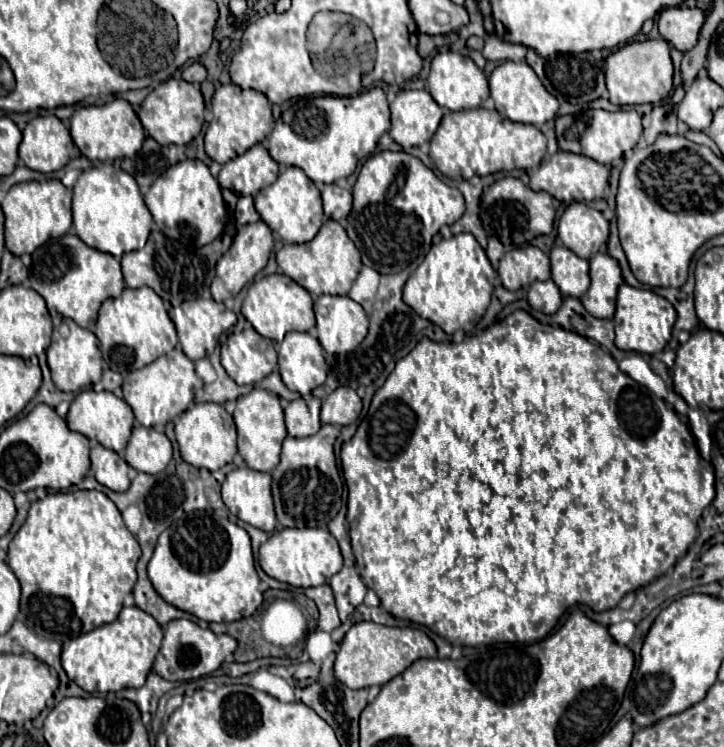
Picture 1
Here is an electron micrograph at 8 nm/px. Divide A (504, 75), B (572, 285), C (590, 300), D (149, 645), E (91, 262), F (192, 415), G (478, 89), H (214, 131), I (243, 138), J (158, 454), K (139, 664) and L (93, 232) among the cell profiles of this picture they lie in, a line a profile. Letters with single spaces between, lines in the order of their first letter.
A
B
C
D K
E
F
G
H I
J
L

